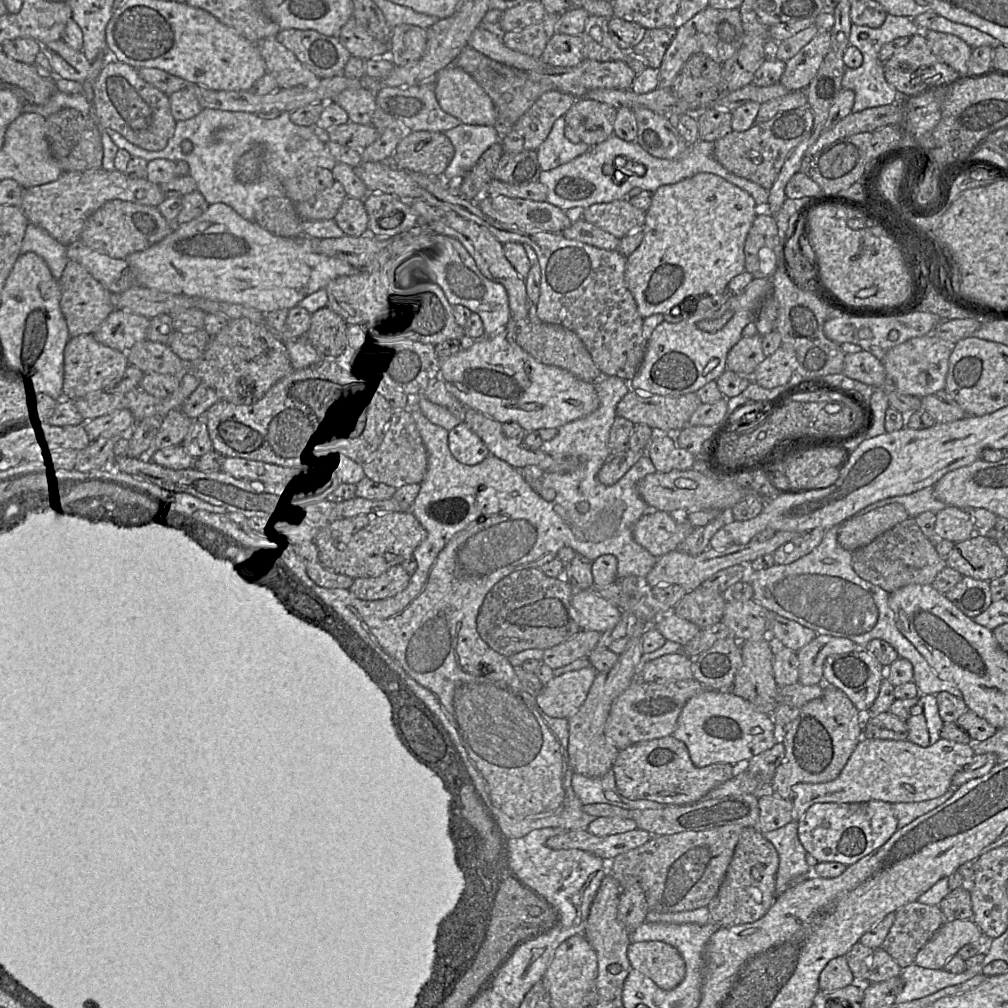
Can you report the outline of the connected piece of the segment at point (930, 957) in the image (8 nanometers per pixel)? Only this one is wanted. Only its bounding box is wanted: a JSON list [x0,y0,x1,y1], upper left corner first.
[914,919,986,969]

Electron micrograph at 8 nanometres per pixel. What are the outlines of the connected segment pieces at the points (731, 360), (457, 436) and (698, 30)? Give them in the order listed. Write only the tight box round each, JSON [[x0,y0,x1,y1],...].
[[726,335,765,381],[445,422,489,465],[657,6,743,89]]

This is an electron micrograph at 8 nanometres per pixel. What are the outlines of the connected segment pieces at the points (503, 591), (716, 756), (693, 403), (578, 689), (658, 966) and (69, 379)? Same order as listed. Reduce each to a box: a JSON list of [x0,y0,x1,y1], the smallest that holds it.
[[476,568,581,657],[672,689,780,767],[616,390,701,434],[536,666,597,719],[627,942,686,990],[61,334,128,401]]

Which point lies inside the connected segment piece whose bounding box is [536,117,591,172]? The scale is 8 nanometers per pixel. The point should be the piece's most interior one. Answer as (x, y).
(556, 150)

